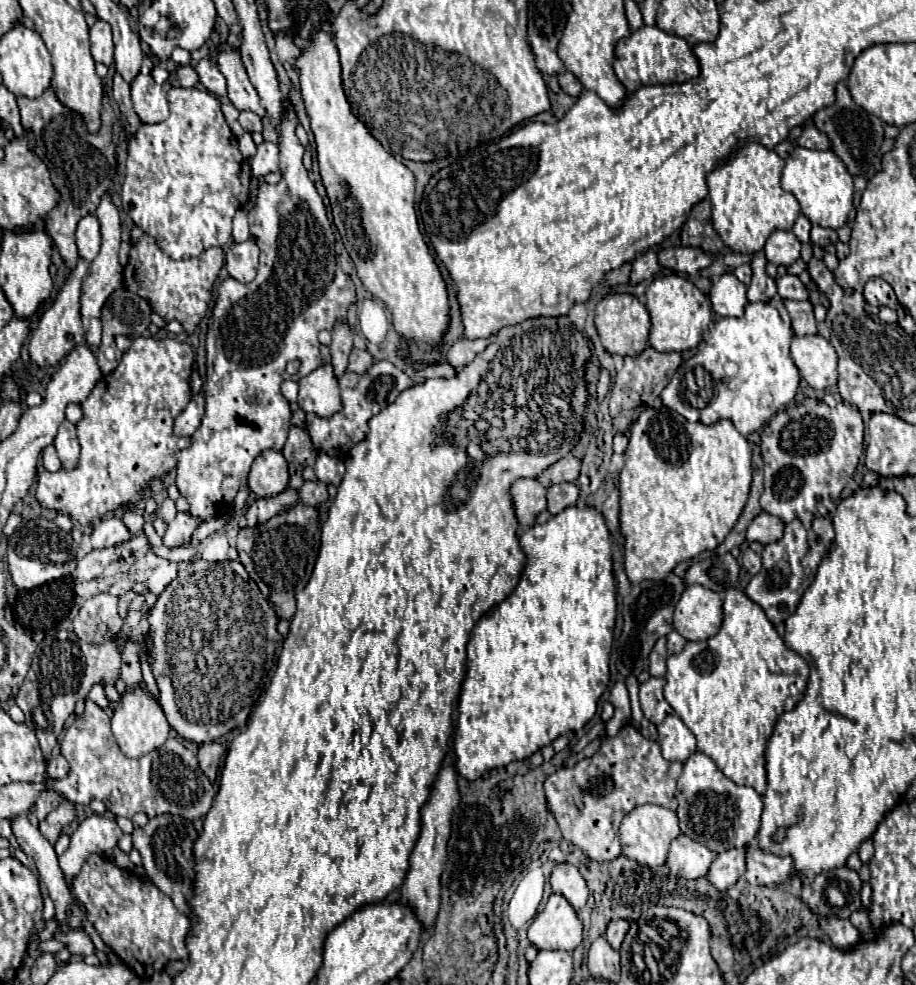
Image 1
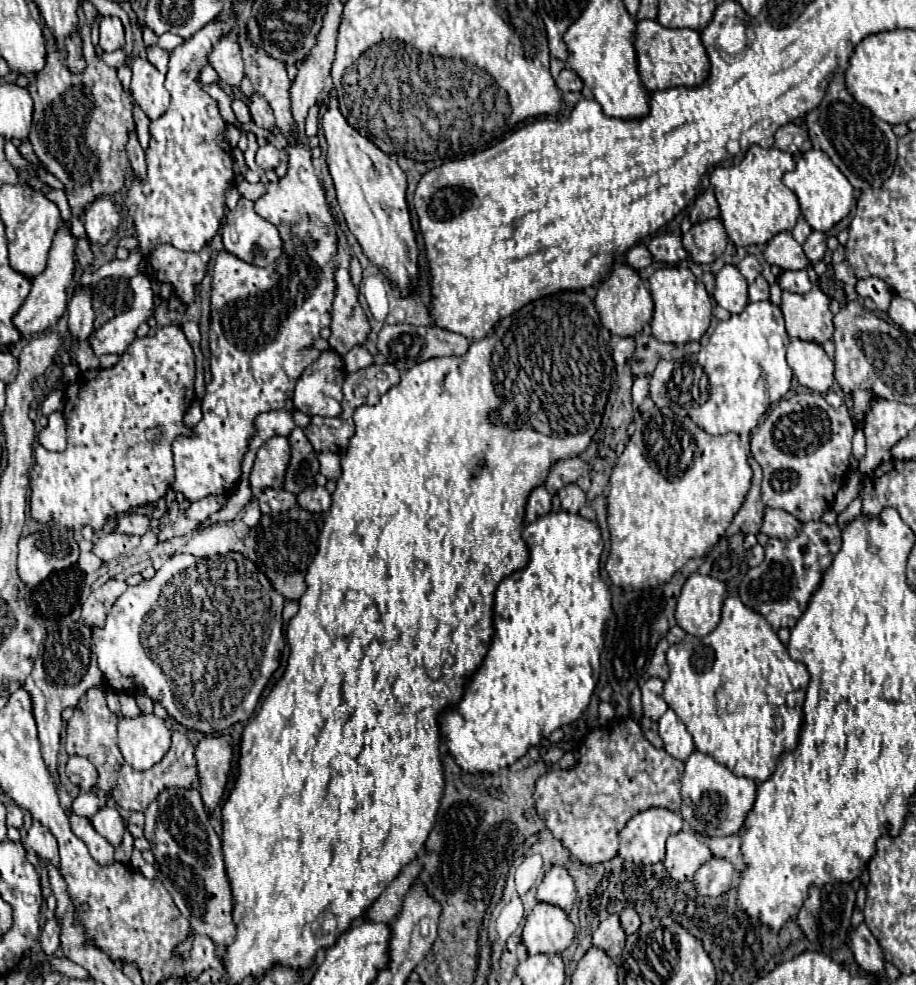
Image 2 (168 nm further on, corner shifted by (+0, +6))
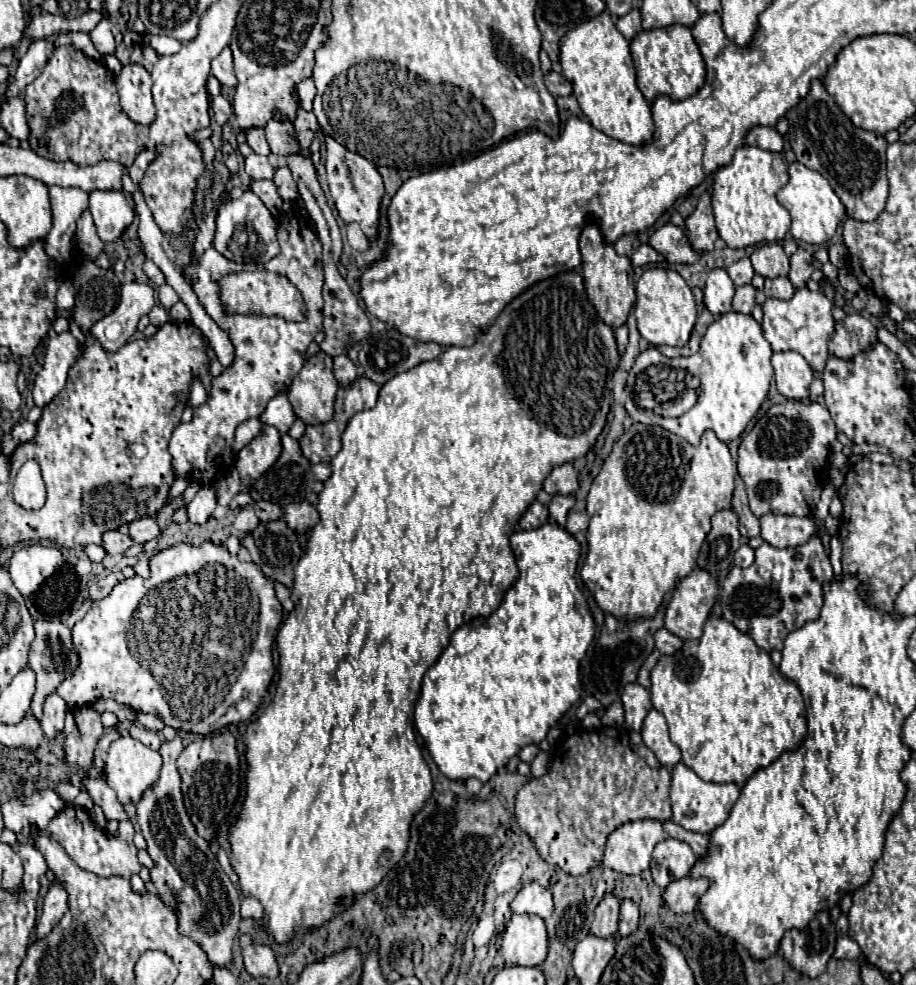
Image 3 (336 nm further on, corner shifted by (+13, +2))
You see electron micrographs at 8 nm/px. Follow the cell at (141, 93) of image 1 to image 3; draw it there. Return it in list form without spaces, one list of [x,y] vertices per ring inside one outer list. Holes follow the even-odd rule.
[[[139,64],[123,66],[121,74],[117,76],[121,108],[133,122],[151,124],[155,120],[151,84],[149,72]]]

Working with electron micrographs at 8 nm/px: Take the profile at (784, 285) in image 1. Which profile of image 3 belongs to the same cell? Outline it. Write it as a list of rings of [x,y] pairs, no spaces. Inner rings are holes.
[[[773,278],[773,280],[765,280],[765,288],[763,288],[767,298],[781,298],[781,300],[789,300],[795,294],[793,284],[789,284],[787,278]]]

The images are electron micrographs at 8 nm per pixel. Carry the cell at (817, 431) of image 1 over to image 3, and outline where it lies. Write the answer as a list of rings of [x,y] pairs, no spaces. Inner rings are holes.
[[[787,400],[771,406],[753,430],[741,436],[739,444],[737,468],[745,482],[751,512],[757,518],[769,512],[811,516],[823,490],[827,456],[835,436],[835,422],[819,402]]]

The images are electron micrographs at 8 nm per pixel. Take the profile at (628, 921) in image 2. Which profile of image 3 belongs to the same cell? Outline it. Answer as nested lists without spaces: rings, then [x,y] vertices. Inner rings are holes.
[[[623,900],[621,904],[621,920],[619,920],[619,936],[629,936],[637,930],[639,924],[639,906],[633,900]]]

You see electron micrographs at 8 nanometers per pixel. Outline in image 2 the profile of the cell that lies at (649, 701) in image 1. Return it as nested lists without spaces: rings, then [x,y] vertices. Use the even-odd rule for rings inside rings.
[[[648,678],[642,684],[642,714],[650,720],[658,720],[668,710],[668,704],[662,698],[662,684],[660,678]]]

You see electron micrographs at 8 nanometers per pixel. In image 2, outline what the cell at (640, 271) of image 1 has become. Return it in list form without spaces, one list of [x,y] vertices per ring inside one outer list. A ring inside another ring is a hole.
[[[660,234],[654,236],[646,248],[652,254],[652,260],[656,262],[664,262],[664,264],[678,264],[682,260],[686,260],[686,250],[680,244],[680,236],[678,234]]]

